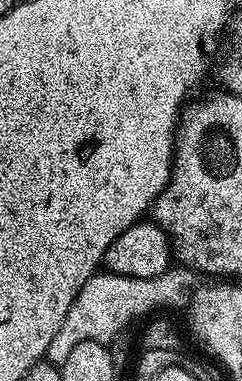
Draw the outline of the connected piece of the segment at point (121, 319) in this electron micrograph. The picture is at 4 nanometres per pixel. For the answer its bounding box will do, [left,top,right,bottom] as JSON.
[47,269,193,365]

